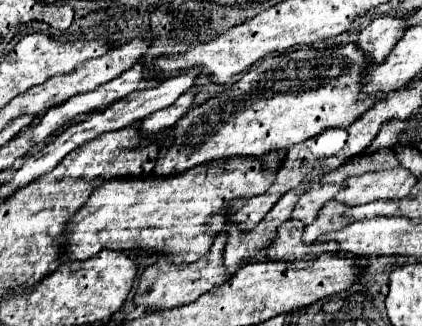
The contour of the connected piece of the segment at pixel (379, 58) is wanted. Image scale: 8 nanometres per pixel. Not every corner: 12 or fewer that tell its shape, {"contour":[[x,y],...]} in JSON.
{"contour":[[380,16],[360,30],[356,46],[384,62],[406,32],[406,18]]}

